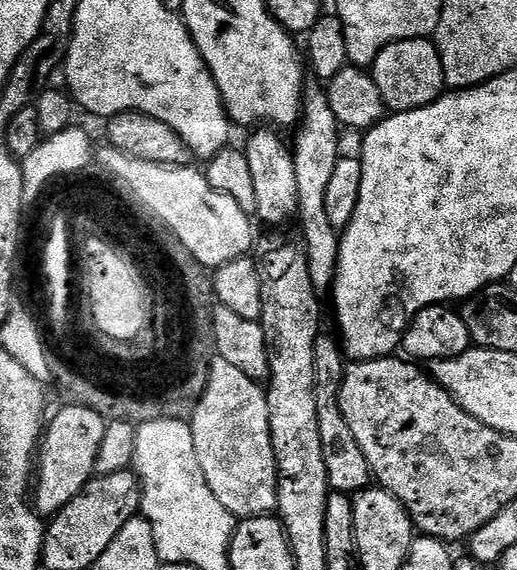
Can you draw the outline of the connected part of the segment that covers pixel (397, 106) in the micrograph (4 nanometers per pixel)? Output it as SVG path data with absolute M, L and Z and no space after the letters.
M408 38L383 48L373 62L371 73L386 107L393 112L428 106L446 89L441 57L429 38Z

